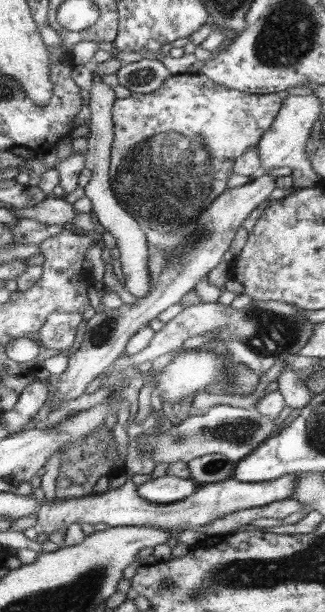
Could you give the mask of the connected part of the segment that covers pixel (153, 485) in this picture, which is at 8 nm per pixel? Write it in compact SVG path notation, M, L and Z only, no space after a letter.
M166 475L164 477L137 479L137 492L144 498L156 504L181 502L196 492L196 482L182 479L180 476Z

